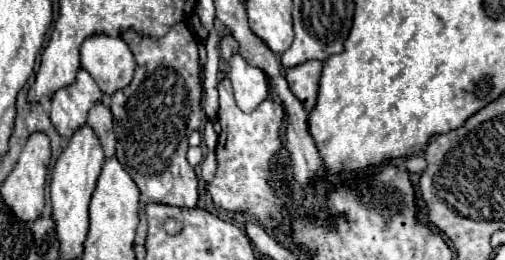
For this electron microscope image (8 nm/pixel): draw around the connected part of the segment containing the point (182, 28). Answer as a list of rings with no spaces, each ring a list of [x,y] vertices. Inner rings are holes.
[[[184,22],[174,24],[162,38],[142,36],[136,30],[122,34],[136,58],[136,74],[132,82],[114,92],[110,108],[114,114],[114,132],[118,138],[116,158],[140,188],[140,224],[134,244],[146,240],[144,206],[150,202],[194,208],[198,202],[198,180],[186,160],[188,136],[204,122],[202,100],[202,68],[198,58],[198,38]]]

